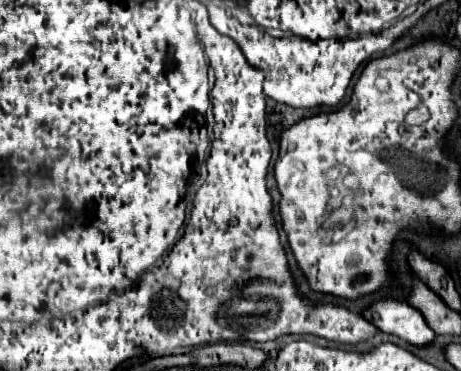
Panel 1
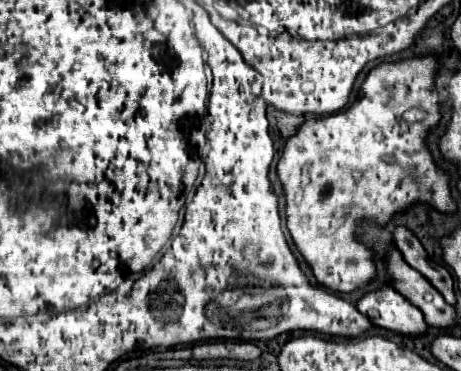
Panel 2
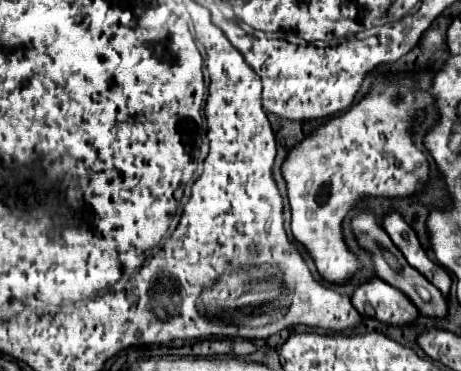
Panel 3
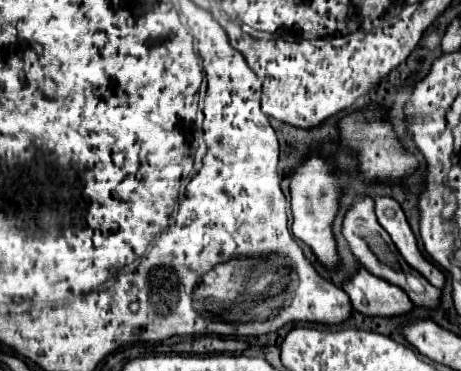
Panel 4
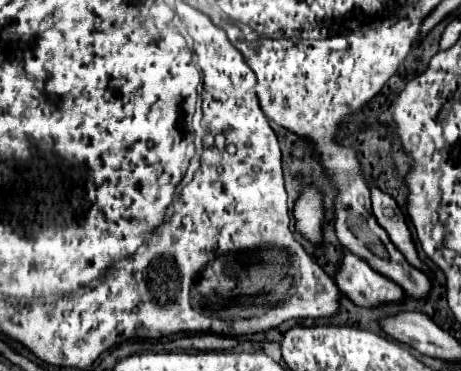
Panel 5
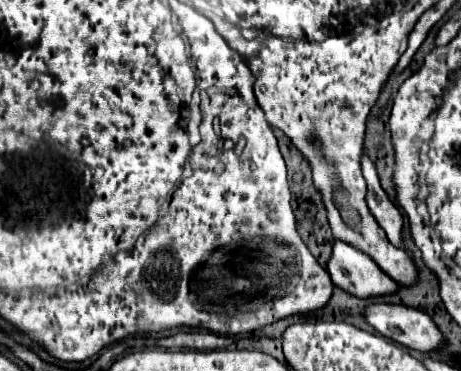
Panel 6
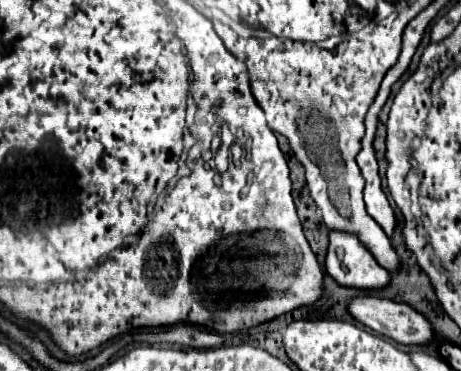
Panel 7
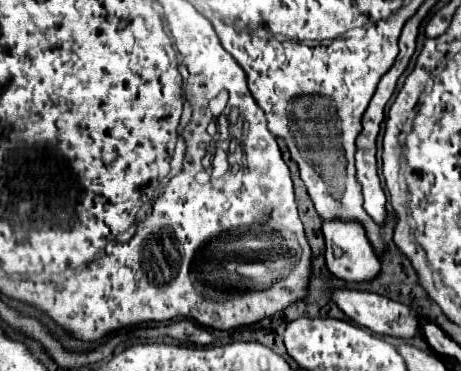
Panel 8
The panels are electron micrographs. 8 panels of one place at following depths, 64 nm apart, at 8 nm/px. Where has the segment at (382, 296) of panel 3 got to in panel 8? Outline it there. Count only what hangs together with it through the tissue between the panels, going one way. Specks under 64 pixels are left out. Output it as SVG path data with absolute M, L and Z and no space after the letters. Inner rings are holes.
M322 220L322 232L326 238L326 266L328 270L342 280L348 282L360 282L360 280L372 280L380 272L380 262L376 252L372 250L372 244L366 236L364 226L358 220Z

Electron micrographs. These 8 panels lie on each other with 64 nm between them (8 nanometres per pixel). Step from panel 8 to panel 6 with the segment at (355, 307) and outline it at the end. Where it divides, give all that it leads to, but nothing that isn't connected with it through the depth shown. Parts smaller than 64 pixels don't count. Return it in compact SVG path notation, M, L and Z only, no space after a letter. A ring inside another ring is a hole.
M368 304L362 310L364 320L382 336L420 352L436 350L442 344L442 334L424 312L402 304Z

